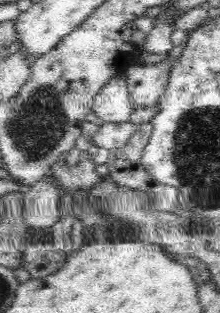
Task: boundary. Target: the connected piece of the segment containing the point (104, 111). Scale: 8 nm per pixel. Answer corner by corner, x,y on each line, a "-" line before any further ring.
125,71
109,79
93,101
93,113
106,123
129,121
134,108

